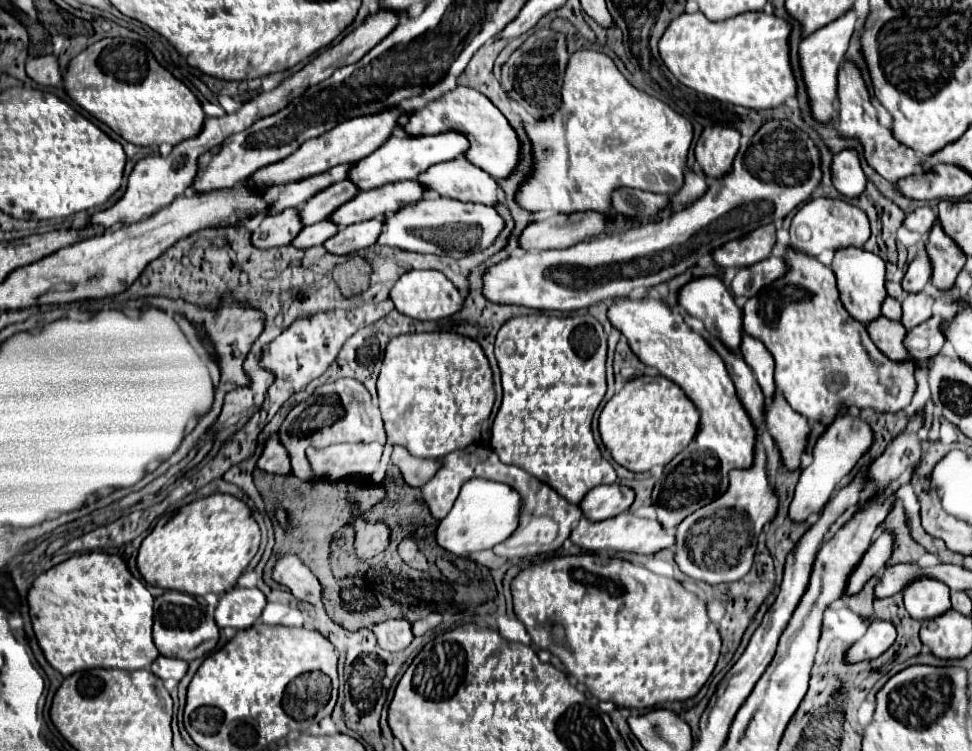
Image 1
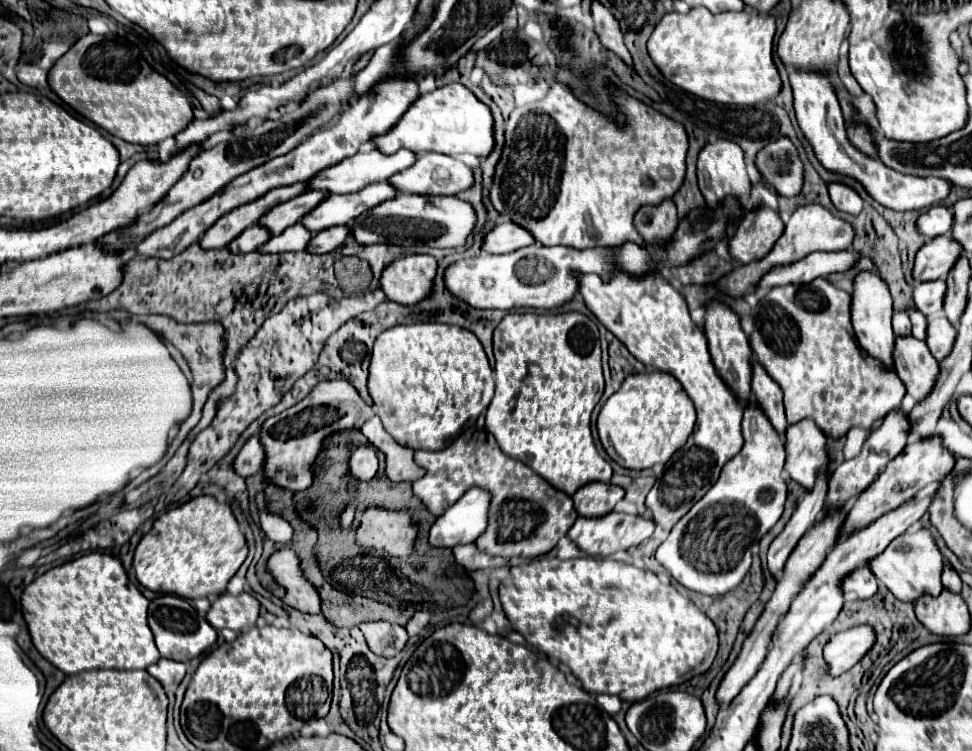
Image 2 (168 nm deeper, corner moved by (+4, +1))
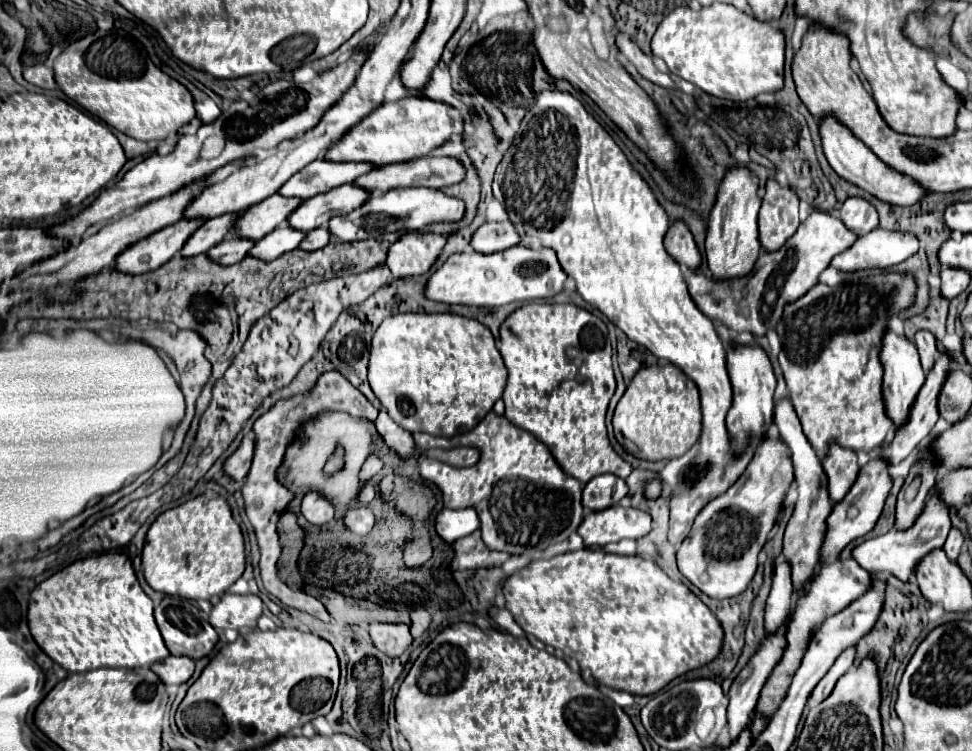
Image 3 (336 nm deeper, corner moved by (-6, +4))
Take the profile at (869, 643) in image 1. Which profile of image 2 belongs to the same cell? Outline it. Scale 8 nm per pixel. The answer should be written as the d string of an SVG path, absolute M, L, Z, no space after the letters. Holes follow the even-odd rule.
M869 625L835 633L835 637L831 637L823 649L831 675L841 675L861 661L861 657L865 657L865 653L869 653L873 647L873 641L877 641L877 637L873 637L873 629L869 629Z

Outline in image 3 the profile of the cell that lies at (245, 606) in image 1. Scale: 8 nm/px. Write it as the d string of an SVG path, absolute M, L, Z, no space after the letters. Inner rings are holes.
M227 592L213 606L213 610L209 614L209 622L215 630L225 630L225 628L239 630L243 626L255 628L261 612L263 612L263 602L259 596L255 596L255 594L239 596L239 594Z

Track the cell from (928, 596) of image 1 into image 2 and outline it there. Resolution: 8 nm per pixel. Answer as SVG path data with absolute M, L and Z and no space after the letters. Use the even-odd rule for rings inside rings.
M919 529L913 535L901 535L897 537L881 555L877 555L869 563L875 577L899 599L899 601L911 601L915 603L917 597L923 597L925 593L931 593L931 597L937 597L941 593L941 573L945 567L945 559L939 553L931 533L927 529Z

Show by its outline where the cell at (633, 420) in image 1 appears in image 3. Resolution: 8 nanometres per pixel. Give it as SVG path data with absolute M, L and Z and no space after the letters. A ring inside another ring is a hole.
M653 364L639 374L633 376L631 384L627 386L623 398L619 400L615 414L613 414L613 430L619 430L631 444L633 456L641 460L671 460L683 456L701 434L701 406L699 406L699 390L691 378L687 378L675 364Z

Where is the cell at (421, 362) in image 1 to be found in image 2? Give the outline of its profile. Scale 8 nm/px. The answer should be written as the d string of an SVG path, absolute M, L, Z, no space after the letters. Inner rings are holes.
M441 323L399 325L383 331L373 345L367 385L373 397L375 413L381 417L385 431L399 445L415 451L441 451L449 447L461 431L475 425L477 417L489 407L495 391L493 371L479 339L467 329Z

